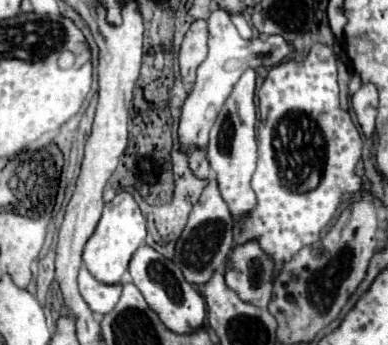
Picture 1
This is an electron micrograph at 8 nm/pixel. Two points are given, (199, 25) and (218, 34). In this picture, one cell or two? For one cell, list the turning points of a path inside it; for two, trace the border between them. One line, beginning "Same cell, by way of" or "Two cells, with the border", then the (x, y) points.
Two cells, with the border (189, 87), (194, 84), (197, 69), (208, 55), (208, 23), (206, 20)

